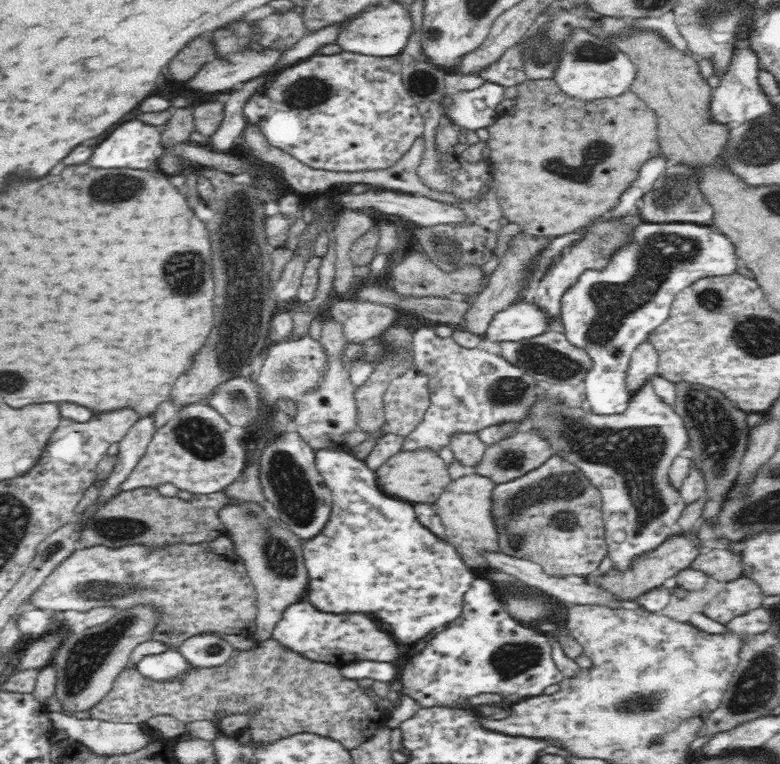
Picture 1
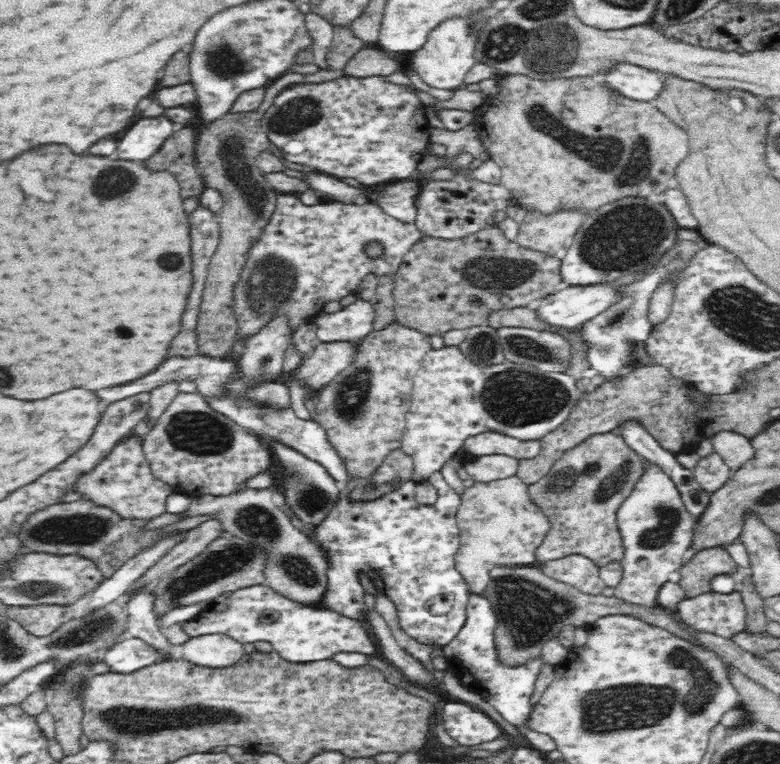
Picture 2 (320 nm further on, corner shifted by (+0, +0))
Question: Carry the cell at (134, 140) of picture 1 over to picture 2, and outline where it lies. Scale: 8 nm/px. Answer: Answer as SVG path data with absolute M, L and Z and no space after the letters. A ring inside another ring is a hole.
M160 116L160 118L146 118L146 120L138 120L136 124L132 124L122 140L118 142L118 148L116 148L116 154L120 160L148 160L151 159L154 154L159 151L159 148L166 145L167 138L175 131L177 125L168 120L166 116Z

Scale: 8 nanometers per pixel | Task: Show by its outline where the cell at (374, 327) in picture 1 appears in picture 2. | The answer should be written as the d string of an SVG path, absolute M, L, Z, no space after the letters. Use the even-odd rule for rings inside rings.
M356 341L320 342L314 350L302 357L295 377L316 390L326 386L337 374L352 364Z

